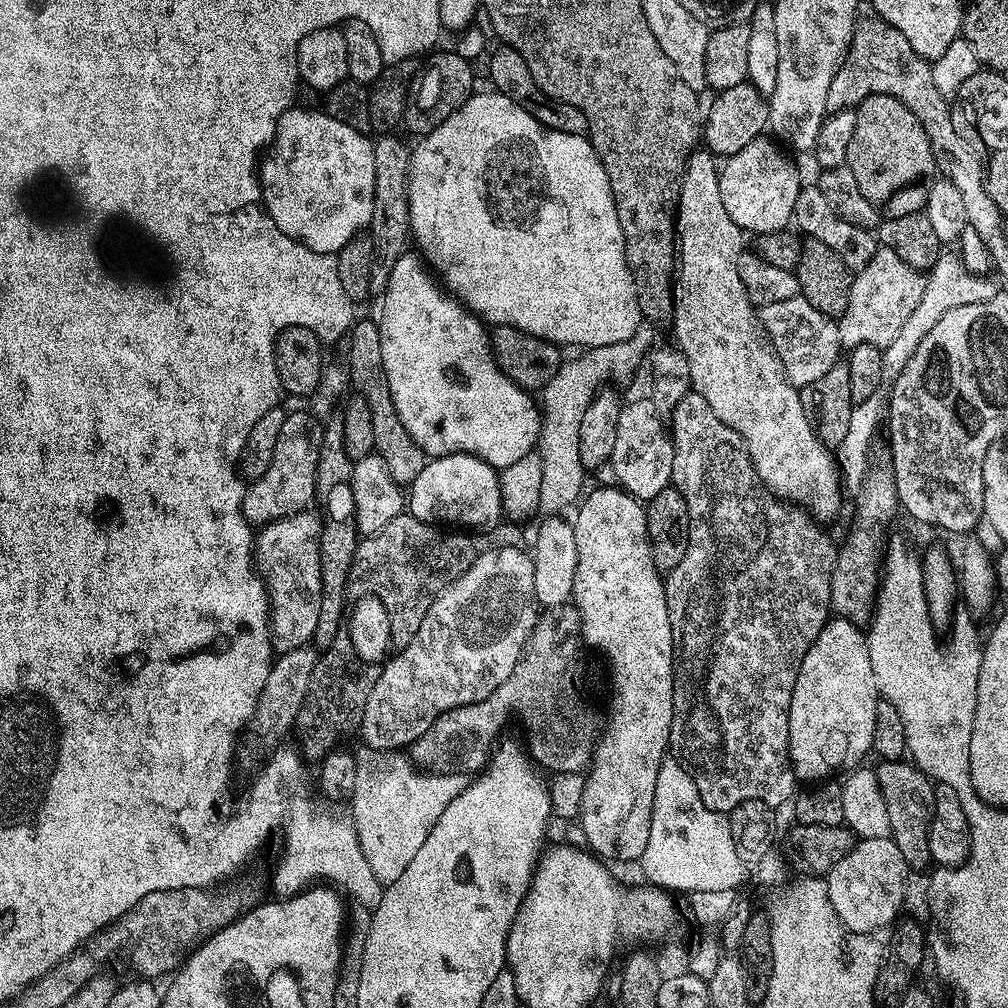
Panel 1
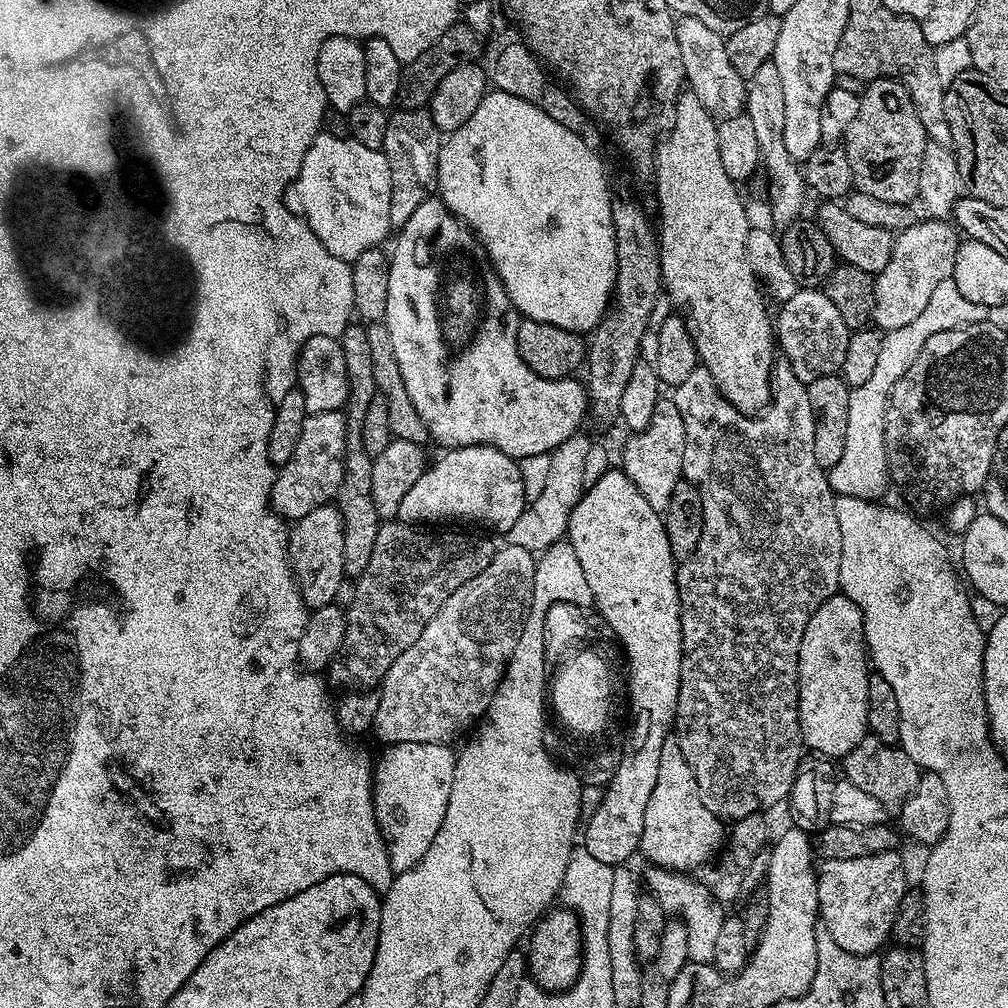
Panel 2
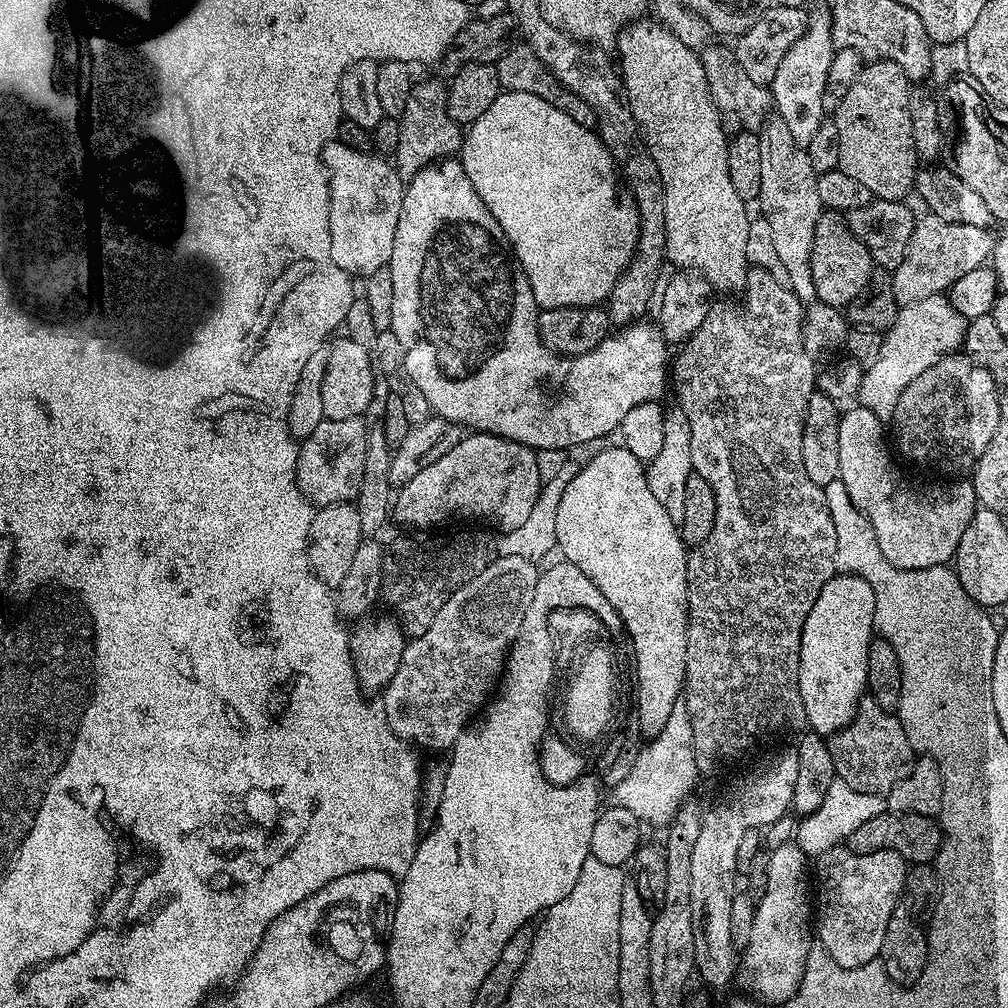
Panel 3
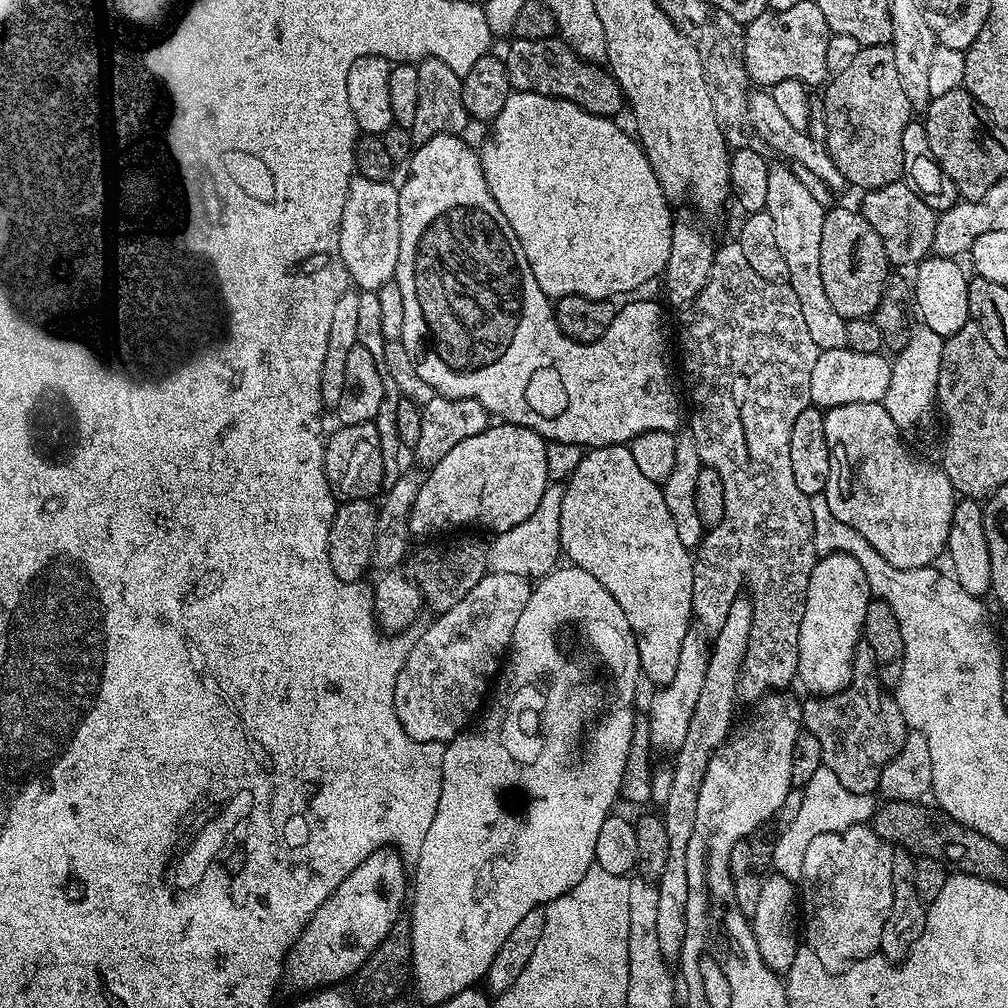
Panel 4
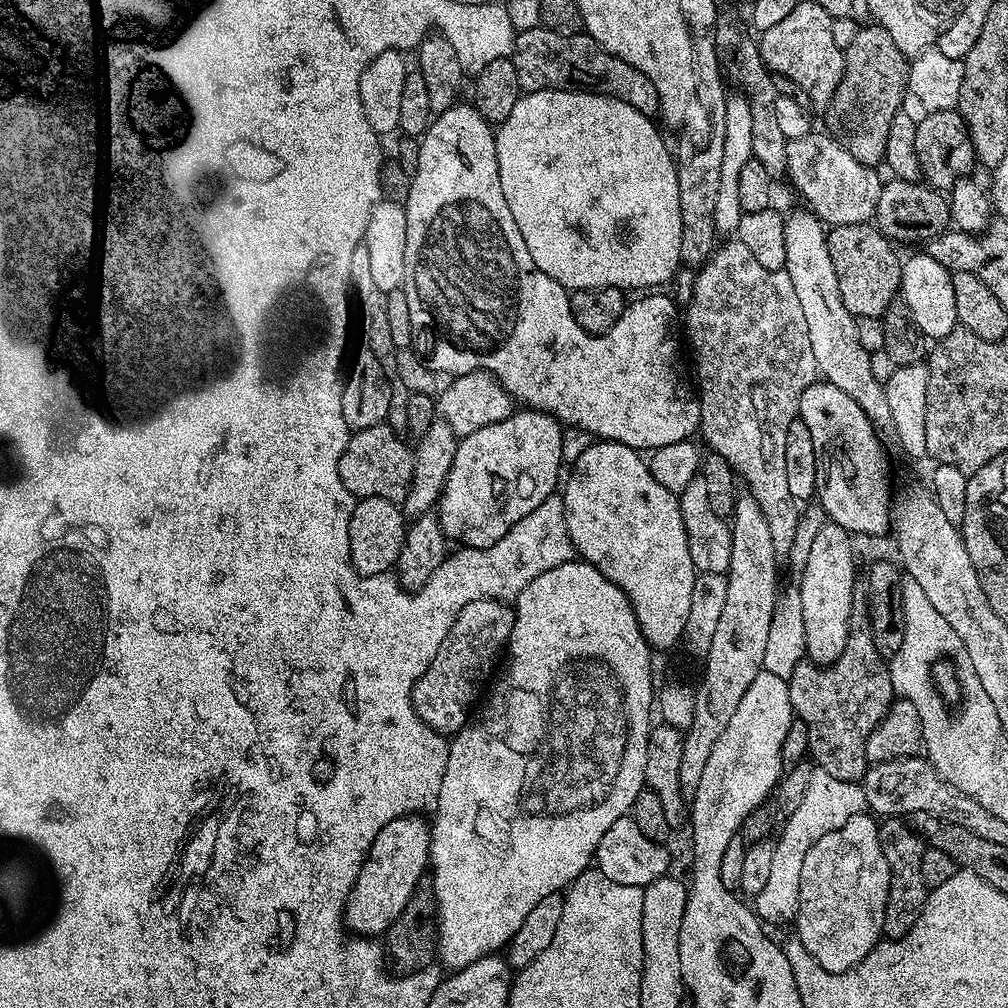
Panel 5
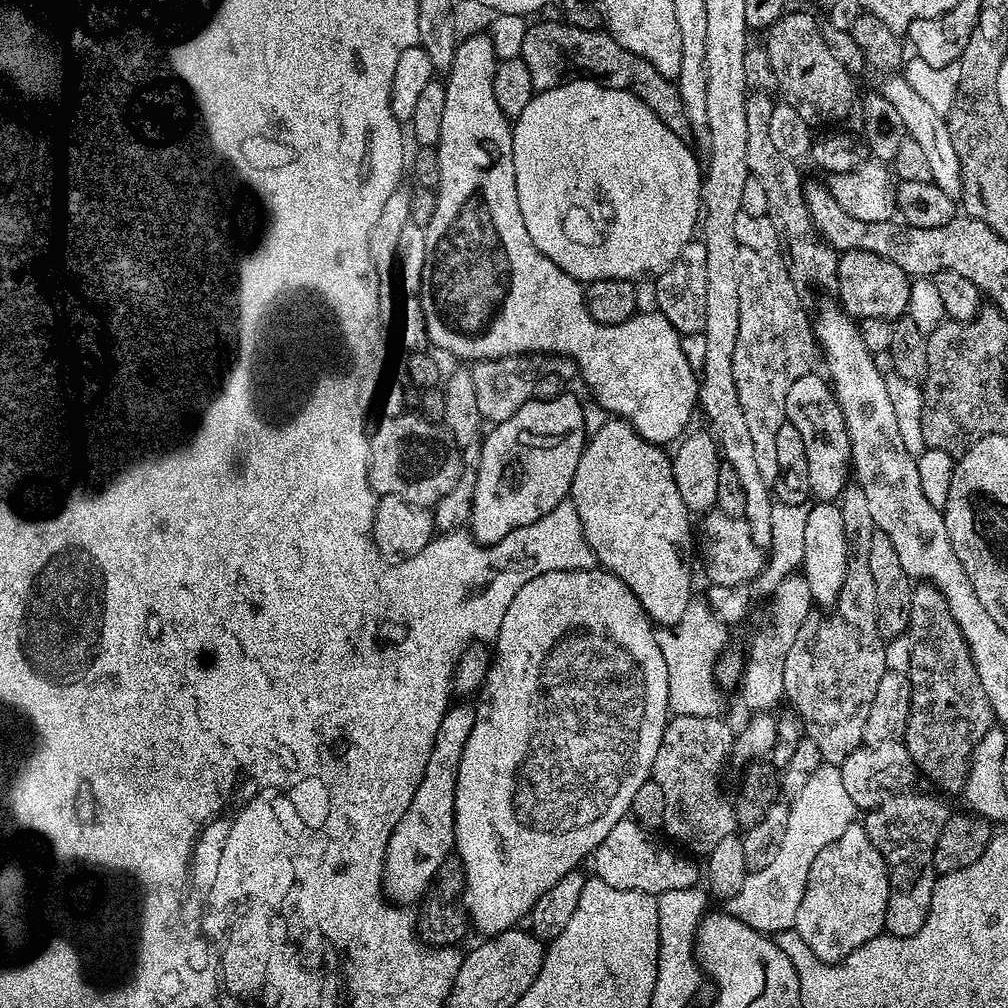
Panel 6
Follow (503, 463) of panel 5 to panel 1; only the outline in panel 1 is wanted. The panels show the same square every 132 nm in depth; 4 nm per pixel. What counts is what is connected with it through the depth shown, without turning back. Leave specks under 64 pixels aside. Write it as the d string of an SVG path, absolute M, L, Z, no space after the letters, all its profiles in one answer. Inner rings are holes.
M465 452L429 459L422 474L407 489L406 512L437 526L455 526L460 530L492 528L504 516L499 471L482 458Z

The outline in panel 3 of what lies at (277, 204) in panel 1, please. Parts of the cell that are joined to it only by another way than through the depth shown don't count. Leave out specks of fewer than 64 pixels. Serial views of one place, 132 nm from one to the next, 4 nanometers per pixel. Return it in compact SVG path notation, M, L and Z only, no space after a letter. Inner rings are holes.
M340 143L325 144L322 153L330 186L330 238L328 239L330 258L334 258L334 262L338 262L340 271L347 272L349 277L367 278L372 272L385 267L388 259L392 257L394 230L398 230L406 180L383 155L373 154L371 151L359 152L348 144Z

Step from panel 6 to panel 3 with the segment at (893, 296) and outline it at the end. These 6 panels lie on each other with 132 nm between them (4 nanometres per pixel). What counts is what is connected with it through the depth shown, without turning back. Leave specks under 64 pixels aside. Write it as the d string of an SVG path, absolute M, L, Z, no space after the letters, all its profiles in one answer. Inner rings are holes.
M821 211L814 226L814 246L810 246L810 275L814 278L816 300L831 308L847 309L850 301L862 294L873 271L870 250L854 238L847 219L839 211Z

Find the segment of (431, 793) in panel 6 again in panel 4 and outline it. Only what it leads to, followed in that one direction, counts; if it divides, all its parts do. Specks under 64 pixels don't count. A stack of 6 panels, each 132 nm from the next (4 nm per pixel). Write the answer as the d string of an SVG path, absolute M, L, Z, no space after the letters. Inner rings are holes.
M379 848L362 862L362 866L357 866L355 870L350 870L347 878L342 878L342 886L338 886L318 910L312 912L310 922L302 930L302 934L292 943L292 948L288 952L286 961L286 980L300 990L323 990L329 986L340 986L340 983L351 981L362 962L370 958L370 954L390 934L396 920L401 919L400 907L405 907L406 897L410 892L410 876L404 873L405 857L397 849Z

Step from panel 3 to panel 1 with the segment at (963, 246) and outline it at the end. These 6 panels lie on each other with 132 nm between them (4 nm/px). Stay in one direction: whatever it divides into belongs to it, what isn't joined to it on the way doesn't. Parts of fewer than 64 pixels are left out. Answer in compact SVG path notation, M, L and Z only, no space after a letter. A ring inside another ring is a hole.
M877 247L874 258L868 265L855 273L850 286L850 302L846 310L838 317L840 326L840 343L845 349L859 344L869 344L885 348L902 330L906 318L918 307L922 290L926 290L927 275L923 271L904 262L894 250Z

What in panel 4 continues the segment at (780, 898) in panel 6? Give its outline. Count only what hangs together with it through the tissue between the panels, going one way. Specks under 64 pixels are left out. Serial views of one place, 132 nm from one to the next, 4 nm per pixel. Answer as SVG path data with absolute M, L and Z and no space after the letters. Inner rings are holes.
M821 766L810 782L802 785L802 806L794 822L779 829L775 837L772 868L787 880L799 881L802 874L802 858L806 858L806 846L818 834L841 832L855 824L868 824L878 807L878 800L872 794L854 794L854 790L846 790L842 782L838 782L834 770Z

